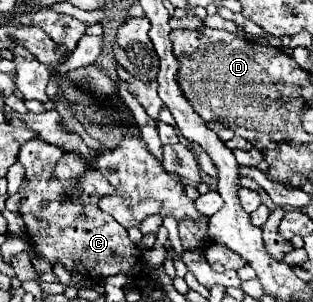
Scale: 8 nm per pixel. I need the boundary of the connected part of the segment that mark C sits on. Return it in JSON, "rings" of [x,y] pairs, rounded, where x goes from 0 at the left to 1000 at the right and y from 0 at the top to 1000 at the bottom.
{"rings":[[[134,460],[83,467],[64,487],[58,533],[83,560],[83,613],[70,626],[64,659],[64,712],[83,738],[89,798],[109,811],[115,838],[153,871],[173,877],[179,864],[192,864],[217,897],[249,897],[262,911],[300,917],[300,930],[307,917],[332,924],[345,911],[409,904],[447,864],[447,831],[415,798],[409,765],[313,685],[319,652],[358,639],[364,619],[339,606],[319,566],[294,560],[256,586],[268,639],[224,646],[192,613],[192,599],[166,586],[166,566],[198,513],[198,493],[160,474],[134,474]]]}

